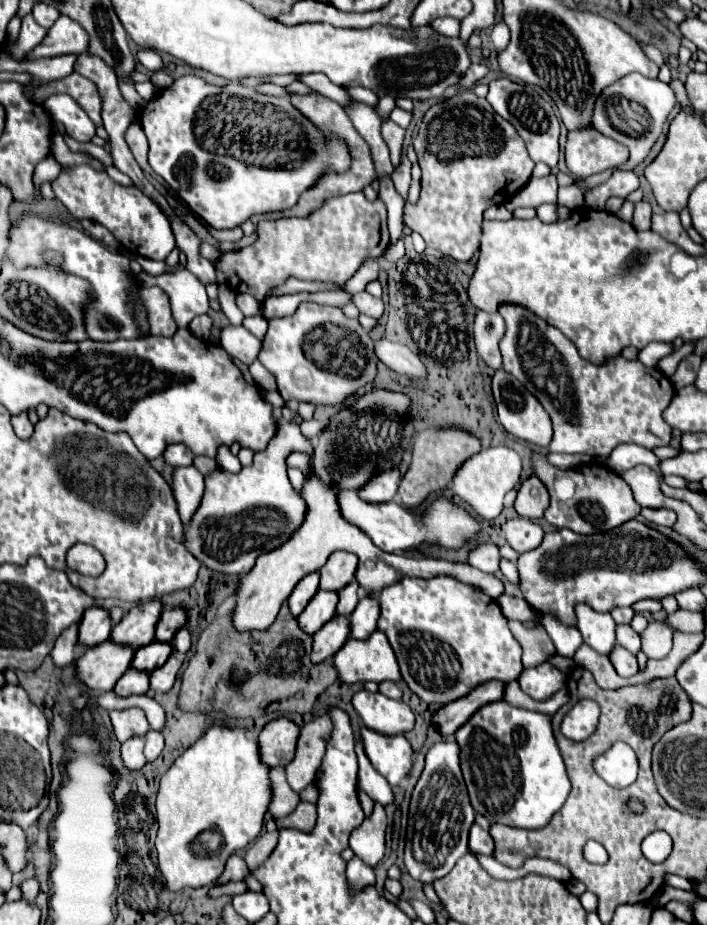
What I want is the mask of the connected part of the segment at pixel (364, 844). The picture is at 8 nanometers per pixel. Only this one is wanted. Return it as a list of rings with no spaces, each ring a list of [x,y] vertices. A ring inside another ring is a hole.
[[[376,805],[374,813],[366,817],[360,829],[354,829],[350,835],[350,849],[370,867],[374,867],[384,855],[384,829],[386,829],[384,807]]]

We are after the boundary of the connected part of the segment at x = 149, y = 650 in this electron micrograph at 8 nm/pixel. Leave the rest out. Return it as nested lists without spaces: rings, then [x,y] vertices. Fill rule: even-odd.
[[[154,641],[150,645],[144,645],[136,651],[136,657],[132,661],[132,667],[136,669],[158,669],[160,665],[164,665],[164,661],[168,661],[172,653],[172,645],[170,643],[162,643],[162,641]]]

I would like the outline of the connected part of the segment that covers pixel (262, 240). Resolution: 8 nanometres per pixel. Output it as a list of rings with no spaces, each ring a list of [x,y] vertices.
[[[362,191],[340,195],[340,197],[330,197],[328,201],[324,201],[324,205],[320,209],[316,209],[314,213],[310,213],[306,217],[284,217],[284,219],[268,221],[268,223],[260,221],[256,225],[256,233],[258,233],[258,239],[252,245],[236,251],[234,257],[232,257],[232,253],[226,253],[224,261],[214,263],[216,269],[220,269],[222,273],[226,273],[226,275],[234,273],[236,289],[254,295],[256,301],[262,301],[272,287],[282,285],[288,277],[296,277],[296,279],[304,279],[304,281],[346,283],[360,269],[360,265],[366,259],[382,255],[384,249],[388,249],[388,245],[390,245],[384,203],[380,199],[368,201]]]

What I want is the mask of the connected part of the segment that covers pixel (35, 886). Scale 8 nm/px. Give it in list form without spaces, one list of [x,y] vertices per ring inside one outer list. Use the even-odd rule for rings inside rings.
[[[26,879],[26,881],[22,883],[22,897],[24,897],[26,901],[34,901],[36,895],[38,895],[38,891],[40,891],[38,879]]]

